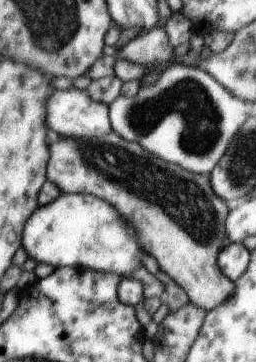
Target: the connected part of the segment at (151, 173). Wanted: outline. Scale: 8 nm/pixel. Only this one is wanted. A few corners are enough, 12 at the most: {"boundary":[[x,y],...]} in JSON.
{"boundary":[[50,133],[48,179],[107,201],[212,312],[230,206],[208,179],[110,133]]}

